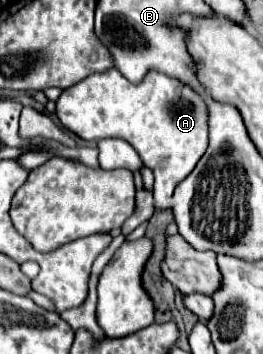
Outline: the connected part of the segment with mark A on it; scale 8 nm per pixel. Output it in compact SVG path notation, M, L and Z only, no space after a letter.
M119 70L95 72L67 88L57 100L57 118L83 140L123 138L155 174L153 208L171 210L173 190L185 180L207 150L207 108L193 90L161 72L149 72L141 84L131 84Z

